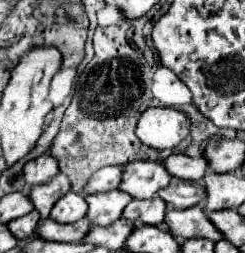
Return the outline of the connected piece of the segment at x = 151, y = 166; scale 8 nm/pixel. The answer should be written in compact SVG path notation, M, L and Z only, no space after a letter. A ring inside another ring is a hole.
M137 161L123 167L121 187L135 199L153 199L159 189L165 189L171 183L169 171L161 163Z

